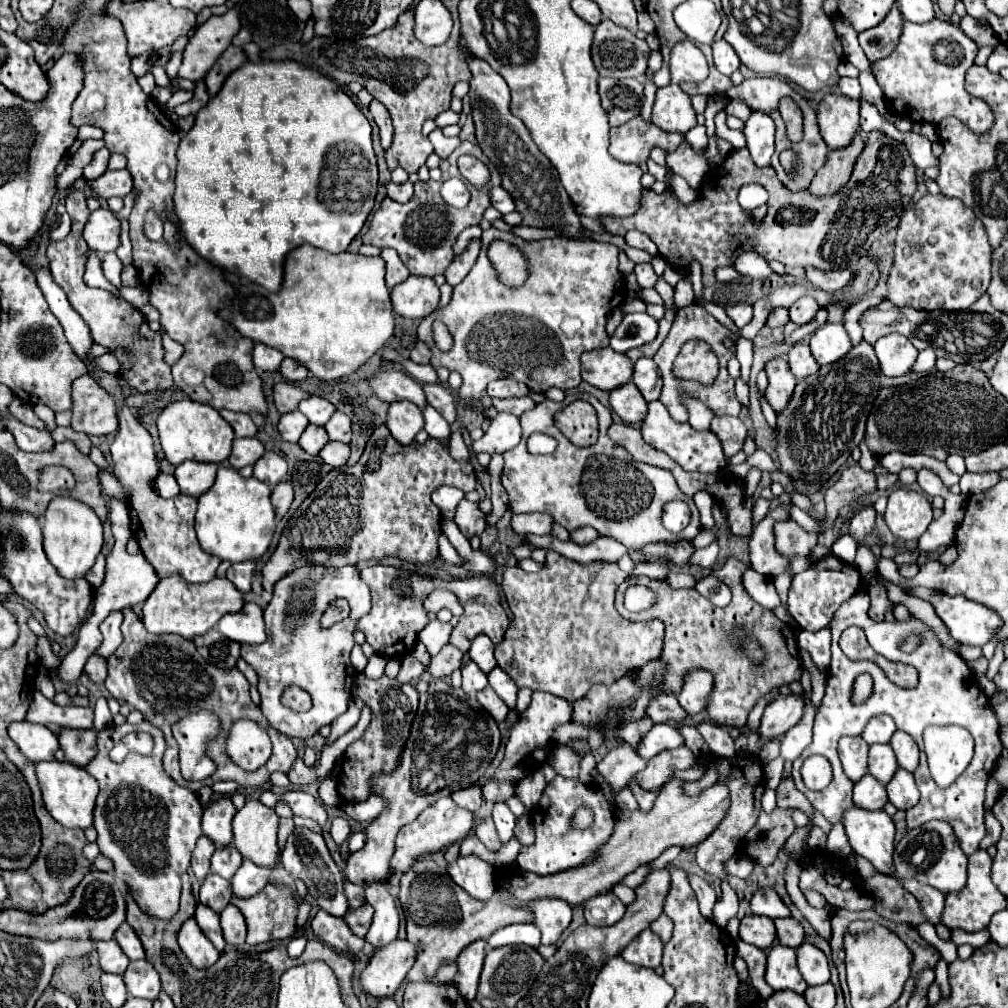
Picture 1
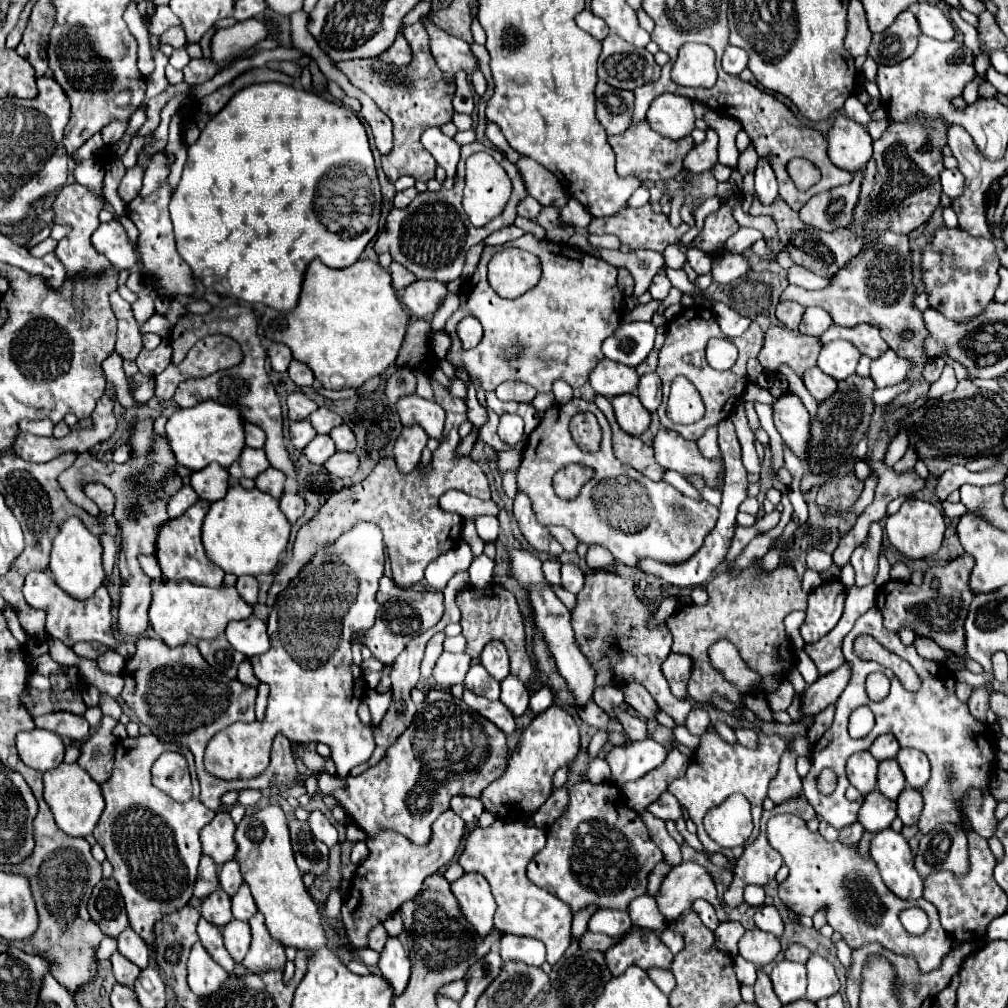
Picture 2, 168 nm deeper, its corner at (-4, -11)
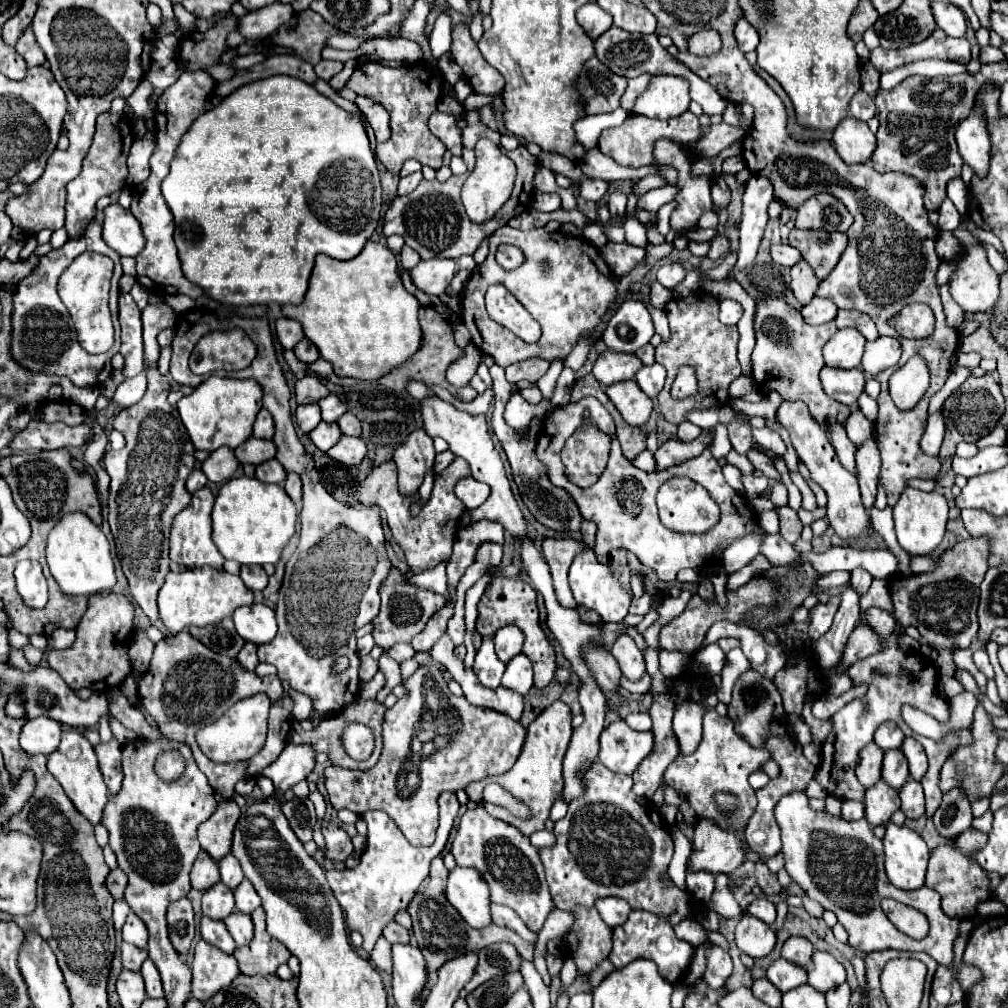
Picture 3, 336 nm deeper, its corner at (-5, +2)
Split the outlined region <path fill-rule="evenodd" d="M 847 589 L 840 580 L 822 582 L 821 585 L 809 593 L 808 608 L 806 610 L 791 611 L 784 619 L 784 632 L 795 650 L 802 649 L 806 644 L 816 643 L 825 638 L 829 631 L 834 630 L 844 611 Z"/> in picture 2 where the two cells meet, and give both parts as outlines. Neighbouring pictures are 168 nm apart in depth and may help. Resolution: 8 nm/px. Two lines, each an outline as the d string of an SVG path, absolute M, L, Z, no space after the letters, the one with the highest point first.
M840 580L822 582L809 593L800 633L806 644L816 643L834 630L844 611L847 589Z
M805 610L791 611L791 613L786 615L783 622L785 628L784 632L786 632L786 636L791 641L795 650L802 649L806 645L800 633L800 627L802 627L801 625L803 625L805 621L805 614Z

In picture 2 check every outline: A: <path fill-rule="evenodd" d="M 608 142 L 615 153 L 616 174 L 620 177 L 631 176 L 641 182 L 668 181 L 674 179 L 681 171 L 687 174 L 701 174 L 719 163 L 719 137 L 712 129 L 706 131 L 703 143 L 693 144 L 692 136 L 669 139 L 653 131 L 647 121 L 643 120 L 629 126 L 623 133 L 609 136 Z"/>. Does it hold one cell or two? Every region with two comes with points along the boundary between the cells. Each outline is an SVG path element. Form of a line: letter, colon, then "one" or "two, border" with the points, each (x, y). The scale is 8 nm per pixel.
A: two, border (695, 144), (683, 158), (683, 170)

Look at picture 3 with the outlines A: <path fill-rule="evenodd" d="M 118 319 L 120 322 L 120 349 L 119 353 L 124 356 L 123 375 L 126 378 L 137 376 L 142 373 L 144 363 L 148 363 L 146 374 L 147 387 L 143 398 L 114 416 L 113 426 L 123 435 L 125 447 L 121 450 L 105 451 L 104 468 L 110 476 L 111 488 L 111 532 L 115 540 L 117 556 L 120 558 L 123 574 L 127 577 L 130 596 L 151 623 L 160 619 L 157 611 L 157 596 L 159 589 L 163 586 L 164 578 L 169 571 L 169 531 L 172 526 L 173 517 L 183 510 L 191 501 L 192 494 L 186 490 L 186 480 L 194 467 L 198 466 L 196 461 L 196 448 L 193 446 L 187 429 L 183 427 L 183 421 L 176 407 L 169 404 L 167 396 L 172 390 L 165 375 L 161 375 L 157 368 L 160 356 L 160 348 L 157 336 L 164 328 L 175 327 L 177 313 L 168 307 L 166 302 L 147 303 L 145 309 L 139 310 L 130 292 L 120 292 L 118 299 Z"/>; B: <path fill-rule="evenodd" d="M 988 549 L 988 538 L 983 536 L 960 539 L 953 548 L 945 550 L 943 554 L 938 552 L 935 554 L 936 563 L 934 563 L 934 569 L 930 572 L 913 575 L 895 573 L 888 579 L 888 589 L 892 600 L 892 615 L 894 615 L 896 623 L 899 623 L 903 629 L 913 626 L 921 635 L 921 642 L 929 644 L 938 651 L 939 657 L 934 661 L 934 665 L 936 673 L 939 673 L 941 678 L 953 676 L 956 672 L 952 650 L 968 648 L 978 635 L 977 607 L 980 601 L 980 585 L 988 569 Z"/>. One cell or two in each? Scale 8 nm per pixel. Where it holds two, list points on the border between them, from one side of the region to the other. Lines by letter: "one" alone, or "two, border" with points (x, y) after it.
A: two, border (142, 311), (140, 313), (141, 337), (143, 359), (145, 361)
B: one

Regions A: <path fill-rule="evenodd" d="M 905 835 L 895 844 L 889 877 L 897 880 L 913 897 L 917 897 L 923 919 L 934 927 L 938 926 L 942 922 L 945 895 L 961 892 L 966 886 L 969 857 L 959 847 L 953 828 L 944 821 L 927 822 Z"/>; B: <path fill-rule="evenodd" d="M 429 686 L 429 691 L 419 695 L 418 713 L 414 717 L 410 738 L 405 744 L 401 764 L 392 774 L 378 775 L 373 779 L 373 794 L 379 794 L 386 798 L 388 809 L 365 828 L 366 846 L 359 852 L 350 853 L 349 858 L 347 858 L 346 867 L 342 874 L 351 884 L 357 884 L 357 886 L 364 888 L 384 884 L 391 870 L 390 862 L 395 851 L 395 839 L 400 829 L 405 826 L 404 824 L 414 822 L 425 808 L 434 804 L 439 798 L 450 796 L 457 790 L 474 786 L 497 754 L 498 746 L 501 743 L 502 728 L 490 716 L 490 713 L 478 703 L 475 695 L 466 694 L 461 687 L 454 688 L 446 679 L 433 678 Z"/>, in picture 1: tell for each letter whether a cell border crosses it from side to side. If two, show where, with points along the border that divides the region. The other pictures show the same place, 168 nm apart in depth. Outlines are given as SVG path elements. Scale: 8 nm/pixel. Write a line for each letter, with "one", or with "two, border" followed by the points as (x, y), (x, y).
A: two, border (902, 884), (907, 879), (915, 879), (918, 882), (934, 887), (944, 895)
B: one

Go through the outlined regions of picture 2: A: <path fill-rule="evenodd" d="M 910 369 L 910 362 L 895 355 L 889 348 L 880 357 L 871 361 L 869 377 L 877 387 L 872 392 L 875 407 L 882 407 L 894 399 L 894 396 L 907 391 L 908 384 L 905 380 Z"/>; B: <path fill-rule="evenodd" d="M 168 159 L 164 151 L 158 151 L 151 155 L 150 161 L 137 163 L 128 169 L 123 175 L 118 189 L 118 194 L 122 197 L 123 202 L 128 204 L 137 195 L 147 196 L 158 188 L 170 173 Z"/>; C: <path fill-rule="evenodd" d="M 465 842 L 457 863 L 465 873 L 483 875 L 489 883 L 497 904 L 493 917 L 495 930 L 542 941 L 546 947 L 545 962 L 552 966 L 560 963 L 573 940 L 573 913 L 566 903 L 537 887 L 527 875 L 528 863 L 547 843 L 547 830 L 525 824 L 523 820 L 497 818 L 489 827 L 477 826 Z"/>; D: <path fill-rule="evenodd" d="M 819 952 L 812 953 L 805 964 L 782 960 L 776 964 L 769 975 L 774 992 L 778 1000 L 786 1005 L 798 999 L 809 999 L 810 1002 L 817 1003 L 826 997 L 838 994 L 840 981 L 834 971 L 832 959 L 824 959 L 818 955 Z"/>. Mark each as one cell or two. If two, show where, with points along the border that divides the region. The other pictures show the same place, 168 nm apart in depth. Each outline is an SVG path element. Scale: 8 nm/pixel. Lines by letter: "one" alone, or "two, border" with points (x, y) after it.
A: two, border (904, 382), (890, 385), (877, 388)
B: two, border (144, 163), (142, 186), (139, 194)
C: one
D: two, border (805, 964), (806, 981), (805, 997)

